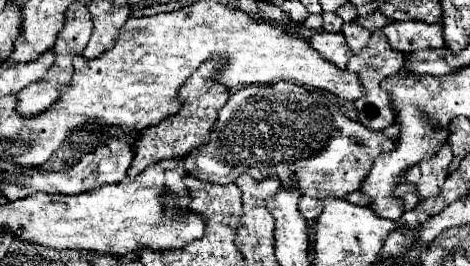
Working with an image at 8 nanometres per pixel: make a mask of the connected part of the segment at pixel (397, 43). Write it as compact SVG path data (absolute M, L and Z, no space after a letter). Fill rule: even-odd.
M417 20L391 22L383 28L383 32L389 38L391 48L405 54L411 54L413 50L441 48L445 44L441 22L439 24L427 24Z

